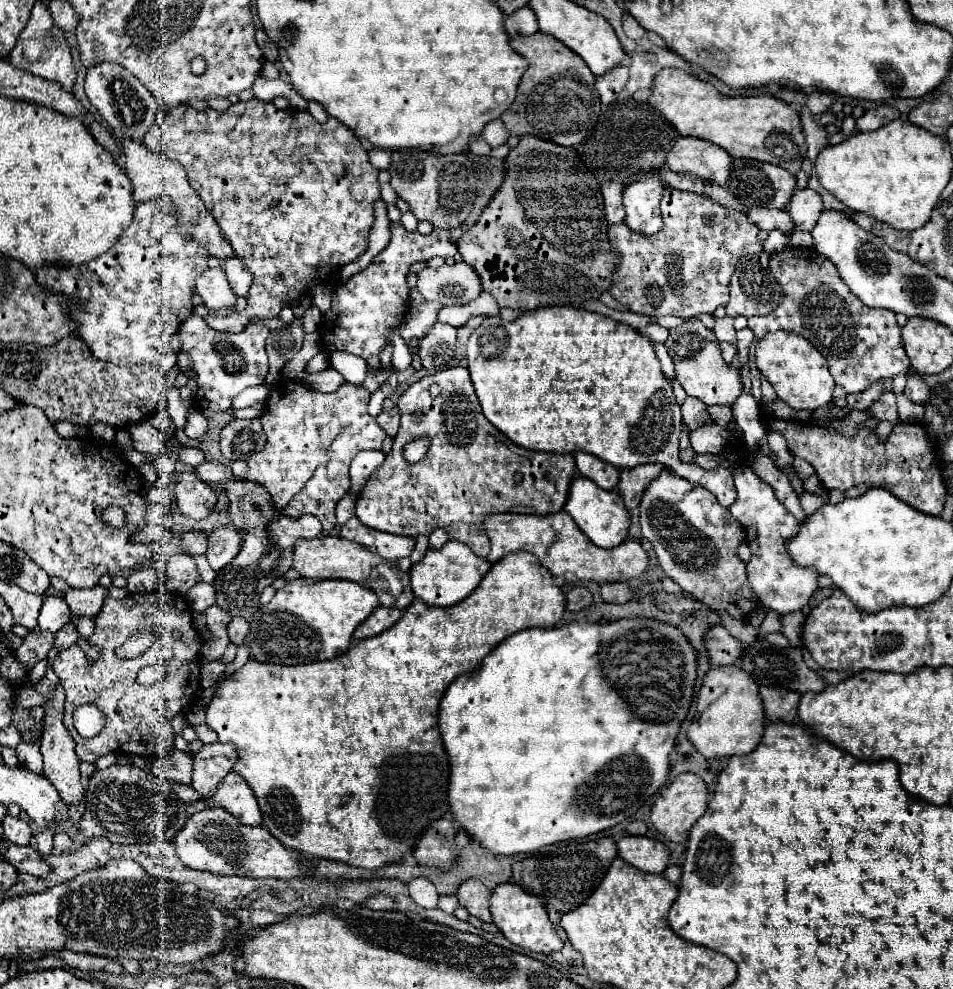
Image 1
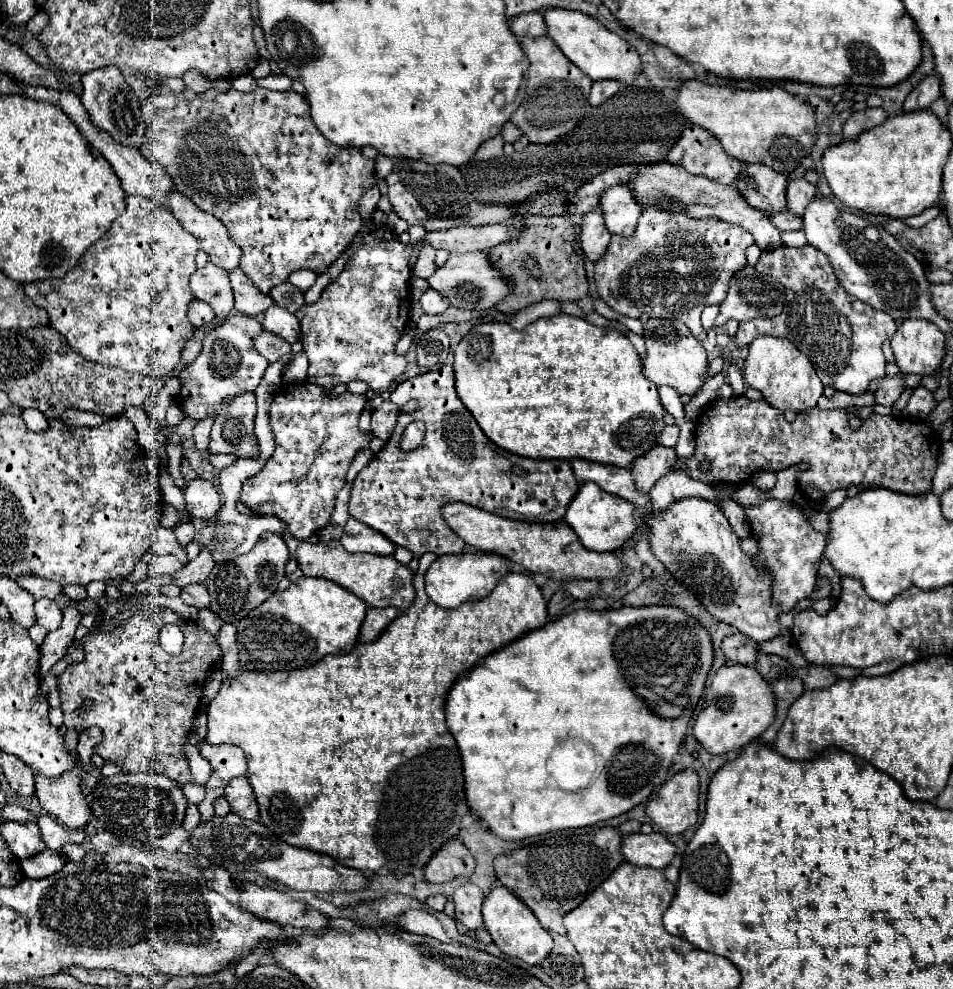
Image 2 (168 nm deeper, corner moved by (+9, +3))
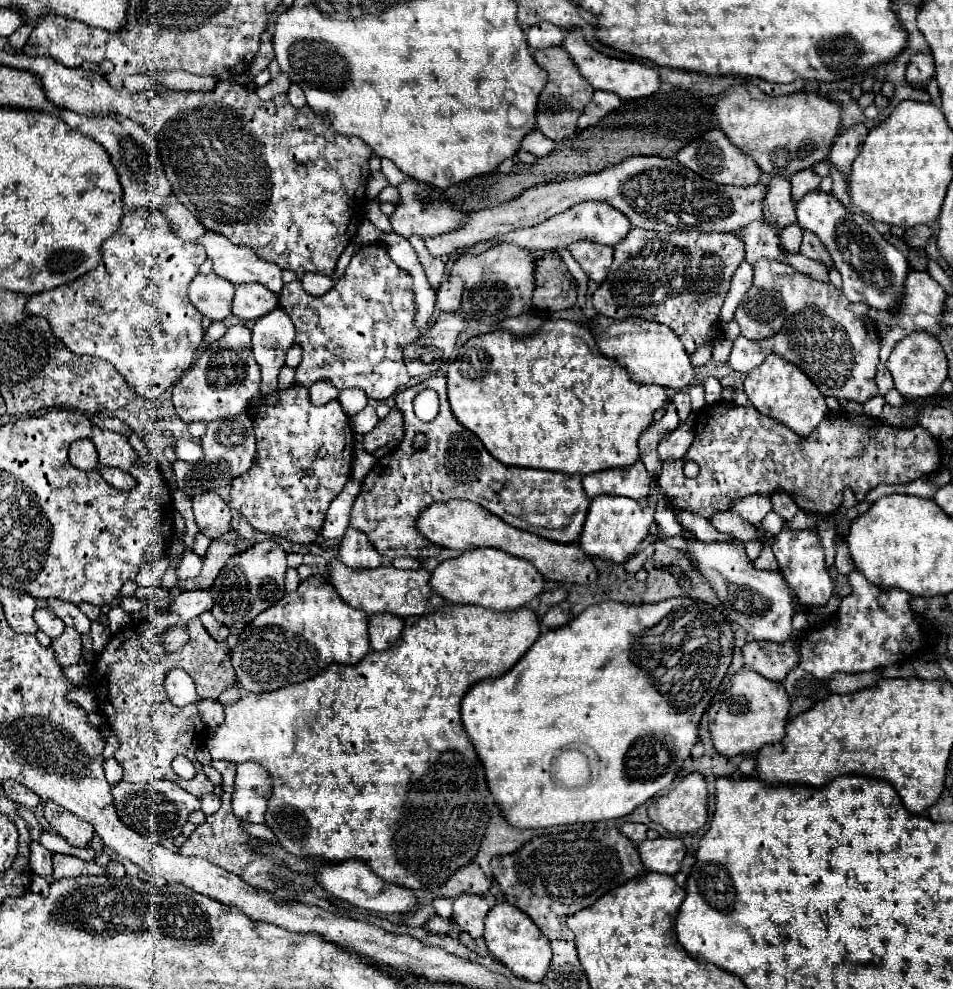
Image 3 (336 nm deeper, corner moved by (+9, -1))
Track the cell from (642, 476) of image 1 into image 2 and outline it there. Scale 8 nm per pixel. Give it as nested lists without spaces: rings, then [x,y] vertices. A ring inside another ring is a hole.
[[[662,445],[652,449],[644,457],[638,457],[632,463],[632,477],[636,479],[636,489],[640,489],[642,493],[650,493],[654,483],[674,469],[676,459],[676,451]]]

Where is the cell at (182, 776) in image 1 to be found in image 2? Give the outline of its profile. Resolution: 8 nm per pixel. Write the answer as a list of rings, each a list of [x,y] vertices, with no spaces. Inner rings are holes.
[[[190,783],[190,785],[182,785],[182,793],[188,797],[188,801],[190,803],[194,803],[194,805],[198,805],[202,799],[204,799],[204,787],[200,787],[200,785],[194,785],[194,783]]]

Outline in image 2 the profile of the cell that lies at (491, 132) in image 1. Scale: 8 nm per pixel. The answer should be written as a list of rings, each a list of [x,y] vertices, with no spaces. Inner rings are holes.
[[[504,123],[504,127],[500,129],[500,135],[502,135],[502,139],[504,139],[504,143],[514,143],[514,141],[518,141],[520,139],[520,129],[516,127],[516,125],[512,125],[512,123]]]

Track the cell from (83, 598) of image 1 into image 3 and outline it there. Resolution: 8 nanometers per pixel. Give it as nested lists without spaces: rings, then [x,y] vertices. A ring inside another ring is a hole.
[[[66,627],[66,631],[60,637],[52,639],[50,649],[54,651],[54,655],[62,667],[76,665],[82,661],[82,641],[80,641],[78,631],[72,627]]]

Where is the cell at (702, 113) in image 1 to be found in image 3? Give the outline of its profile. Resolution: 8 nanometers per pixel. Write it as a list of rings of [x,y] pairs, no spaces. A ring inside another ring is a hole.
[[[736,85],[716,103],[714,113],[728,139],[756,159],[758,167],[768,175],[792,177],[824,161],[830,155],[834,137],[840,133],[842,111],[838,103],[820,93],[790,93],[778,97],[762,93],[756,85]]]

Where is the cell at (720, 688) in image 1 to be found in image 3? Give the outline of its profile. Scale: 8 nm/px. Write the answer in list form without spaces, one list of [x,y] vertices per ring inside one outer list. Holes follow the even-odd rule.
[[[752,669],[738,671],[728,683],[724,699],[714,703],[708,711],[708,727],[714,747],[722,755],[734,757],[742,753],[756,753],[764,745],[780,743],[786,735],[788,709],[790,701],[782,683],[770,681]]]

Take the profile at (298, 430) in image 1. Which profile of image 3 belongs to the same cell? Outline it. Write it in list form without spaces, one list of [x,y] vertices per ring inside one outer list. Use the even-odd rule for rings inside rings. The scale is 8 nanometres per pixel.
[[[292,385],[286,391],[278,393],[276,405],[266,405],[264,409],[256,411],[254,435],[256,435],[254,465],[248,473],[232,481],[230,505],[238,509],[256,531],[278,535],[292,543],[314,543],[322,531],[330,503],[338,497],[338,493],[350,479],[354,457],[354,431],[350,427],[348,415],[342,411],[342,405],[338,401],[314,407],[310,403],[308,389]]]

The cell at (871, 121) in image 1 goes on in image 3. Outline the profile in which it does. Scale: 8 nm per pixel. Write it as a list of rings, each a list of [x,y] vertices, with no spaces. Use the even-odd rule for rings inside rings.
[[[858,123],[850,129],[846,129],[844,133],[840,133],[832,145],[832,151],[830,151],[830,161],[832,165],[836,165],[836,169],[844,175],[844,179],[848,181],[848,173],[850,173],[850,165],[852,161],[858,157],[860,149],[862,149],[862,143],[868,135],[868,129]]]

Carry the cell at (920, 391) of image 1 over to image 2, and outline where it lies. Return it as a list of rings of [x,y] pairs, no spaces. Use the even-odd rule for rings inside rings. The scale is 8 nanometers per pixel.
[[[924,387],[912,389],[910,401],[908,401],[908,405],[906,405],[906,411],[908,411],[910,415],[924,419],[934,407],[936,407],[936,403],[934,403],[934,397],[932,397],[932,393],[930,393],[928,389],[924,389]]]

